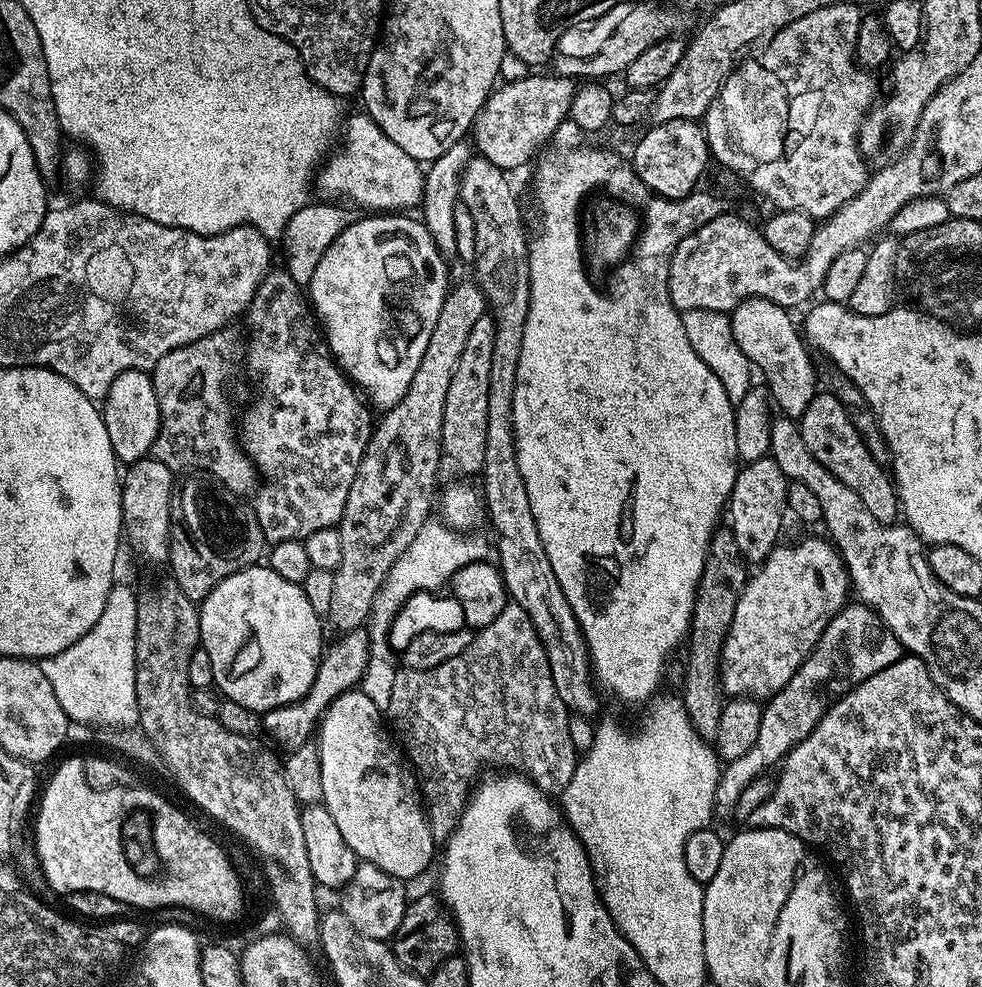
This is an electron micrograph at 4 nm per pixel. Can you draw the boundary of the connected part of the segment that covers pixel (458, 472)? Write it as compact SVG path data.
M484 315L474 322L466 350L458 358L458 370L446 394L446 410L442 414L442 442L440 443L440 475L444 482L468 478L471 472L479 473L484 467L486 454L486 406L490 398L490 356L494 354L496 322L491 315Z

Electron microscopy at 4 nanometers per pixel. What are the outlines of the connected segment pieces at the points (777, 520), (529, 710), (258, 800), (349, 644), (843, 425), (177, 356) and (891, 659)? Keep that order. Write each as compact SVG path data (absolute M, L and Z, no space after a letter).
M771 455L744 464L737 471L734 490L728 499L726 516L727 519L732 519L730 527L734 542L738 542L738 550L742 550L745 561L763 562L773 548L777 547L781 539L780 527L784 524L784 516L786 517L789 483L782 470L778 470L778 462L774 462Z
M511 602L490 626L473 635L470 646L458 658L450 658L450 662L442 662L442 666L430 670L397 671L386 716L399 747L414 765L432 837L443 842L456 828L480 764L497 764L500 767L497 769L523 774L546 793L563 792L570 778L574 778L578 759L574 742L570 742L569 715L552 685L550 662L534 630L534 622L530 622L530 614Z
M167 582L161 588L152 588L145 596L141 595L137 599L138 606L138 622L136 623L136 697L138 698L138 714L140 722L138 725L139 731L146 739L152 743L152 747L156 749L157 757L166 767L172 771L172 776L176 779L176 784L209 816L212 820L217 820L224 828L229 828L234 835L237 836L239 843L258 861L261 868L264 869L264 881L268 883L268 896L270 897L271 907L282 914L284 919L284 928L287 935L291 936L297 944L301 946L315 945L320 939L320 917L321 909L316 909L316 892L318 893L318 885L314 874L310 870L310 857L306 854L306 841L302 835L302 818L300 810L302 805L294 798L294 794L290 794L290 786L286 786L286 778L284 777L284 766L281 757L275 756L270 749L264 744L259 744L259 739L251 736L243 736L242 734L234 734L234 730L226 730L226 726L222 726L222 722L217 720L215 716L207 716L199 712L192 704L192 692L188 687L188 679L186 678L186 666L190 664L190 654L194 654L196 648L201 647L200 643L200 610L199 607L188 597L182 594L182 590L177 588L175 583Z
M365 627L343 633L332 646L323 651L318 670L315 672L314 682L302 699L288 703L284 707L274 707L263 713L262 728L268 732L274 741L284 746L285 751L298 749L307 743L309 732L317 727L318 717L323 715L325 709L342 693L357 687L365 674L369 664L369 634Z
M821 391L810 402L810 406L806 406L806 414L800 416L798 423L806 450L810 450L810 454L814 454L814 458L818 458L818 462L822 462L822 466L834 474L834 478L846 482L846 486L850 486L850 490L862 498L868 513L884 525L897 523L901 510L893 477L886 471L885 465L878 463L870 450L866 450L842 402L838 402L831 392Z
M232 330L212 332L158 358L150 375L158 398L160 429L150 456L176 474L189 470L207 474L244 498L255 493L258 473L256 465L240 447L234 416L232 420L232 404L220 396L224 392L224 380L231 378L236 360L238 364L236 336Z
M859 602L845 604L840 613L828 623L814 650L804 659L804 665L794 674L794 678L790 678L784 689L763 705L758 742L754 742L754 746L750 746L742 758L734 758L723 765L716 787L715 815L731 817L746 786L750 786L754 778L772 770L768 768L775 769L789 750L798 746L798 742L802 742L802 738L806 738L806 734L818 726L833 702L845 696L851 688L858 687L864 680L886 670L886 666L898 662L901 655L898 638L894 638L892 631L883 624L874 609Z

